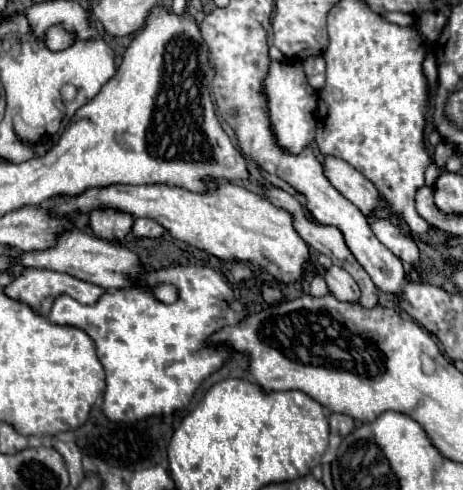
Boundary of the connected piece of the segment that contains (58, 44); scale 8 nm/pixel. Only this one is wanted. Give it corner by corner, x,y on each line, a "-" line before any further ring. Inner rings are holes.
50,27
50,31
46,33
46,45
52,51
60,51
62,47
70,45
70,35
66,35
66,31
62,31
62,27

